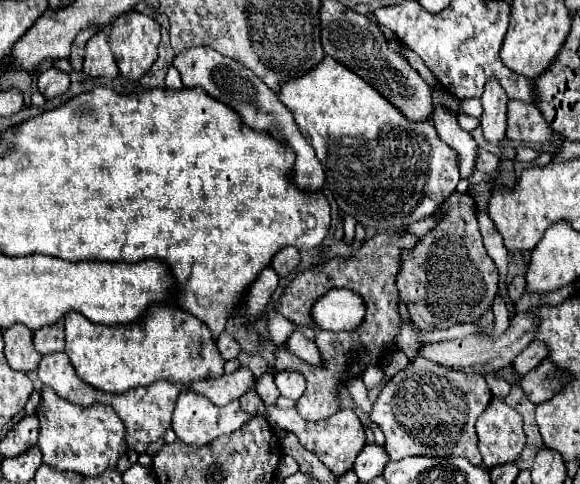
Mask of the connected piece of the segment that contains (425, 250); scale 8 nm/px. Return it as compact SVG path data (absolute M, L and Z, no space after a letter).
M455 190L443 202L437 226L415 248L403 248L401 252L401 268L395 284L419 330L479 322L481 314L491 308L499 288L499 274L495 262L483 248L473 206L475 202L467 192L461 194Z

